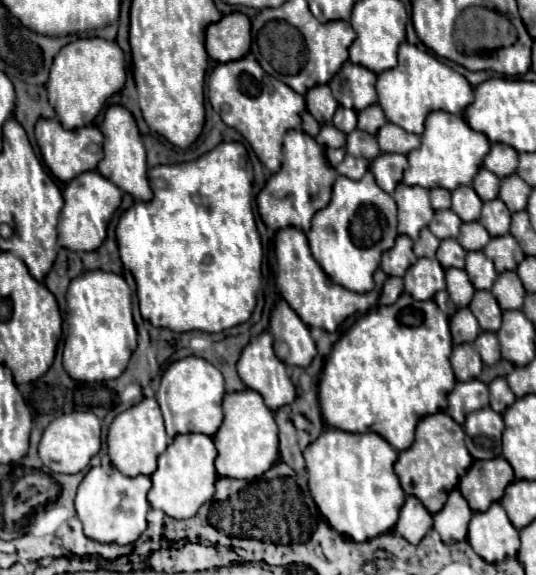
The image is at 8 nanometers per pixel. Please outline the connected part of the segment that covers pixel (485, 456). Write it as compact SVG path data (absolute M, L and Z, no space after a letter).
M490 406L472 412L464 424L466 448L476 460L492 460L502 454L502 414Z

